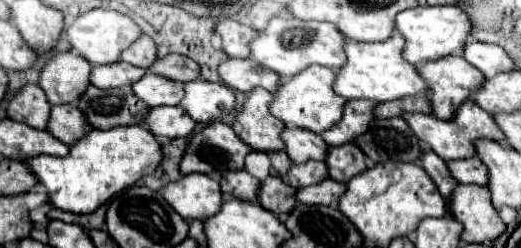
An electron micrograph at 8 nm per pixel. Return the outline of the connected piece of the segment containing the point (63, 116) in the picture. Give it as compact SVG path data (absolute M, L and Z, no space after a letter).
M54 105L52 107L48 131L56 139L64 141L66 145L72 145L78 139L82 139L86 133L86 127L88 127L88 121L78 107L74 105Z

